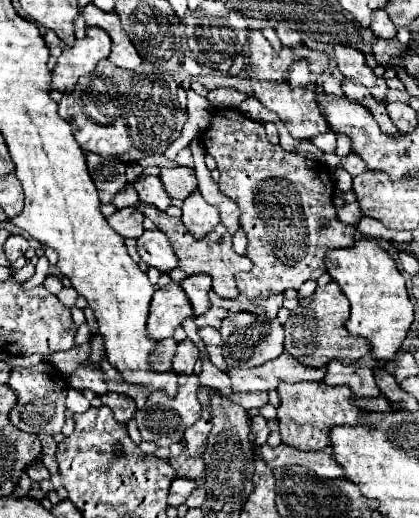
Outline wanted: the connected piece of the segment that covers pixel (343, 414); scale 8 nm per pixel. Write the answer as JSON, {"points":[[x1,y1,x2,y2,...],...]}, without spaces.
{"points":[[300,382,278,386,280,406,278,424,280,436,286,444,298,450,322,450,328,446,328,430,338,424,354,424,360,418,360,410,352,402,350,386,328,386,324,382]]}

